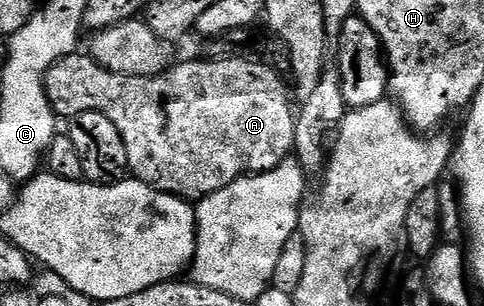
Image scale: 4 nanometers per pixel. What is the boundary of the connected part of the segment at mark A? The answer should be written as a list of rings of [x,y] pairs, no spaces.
[[[88,54],[65,56],[46,72],[46,97],[50,105],[54,107],[54,115],[59,118],[65,118],[65,116],[73,118],[82,112],[99,112],[104,114],[104,118],[112,118],[116,130],[120,130],[120,134],[124,138],[124,148],[128,150],[128,162],[130,163],[129,175],[133,179],[144,182],[161,192],[179,196],[182,200],[197,202],[203,200],[205,196],[216,194],[216,190],[224,190],[224,186],[236,182],[241,176],[249,176],[255,172],[267,172],[280,166],[280,162],[291,159],[294,150],[294,122],[296,119],[295,109],[293,107],[290,109],[291,93],[288,91],[287,81],[286,84],[282,81],[285,79],[271,64],[258,58],[253,58],[254,60],[238,60],[239,58],[201,59],[190,60],[187,64],[175,63],[159,76],[125,76],[100,66]]]

